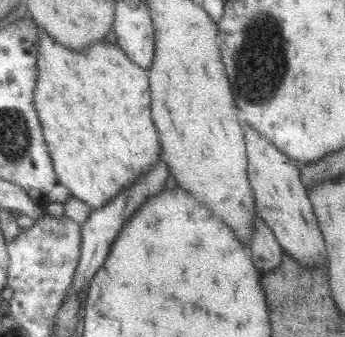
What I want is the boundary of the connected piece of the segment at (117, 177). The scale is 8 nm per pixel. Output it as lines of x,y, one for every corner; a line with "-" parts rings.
39,26
35,51
38,77
33,88
33,105
43,129
45,145
49,145
47,153
55,175
71,196
90,208
99,208
123,188
129,188
159,160
157,129
151,119
148,70
135,65
116,43
101,40
85,50
70,50
55,42

